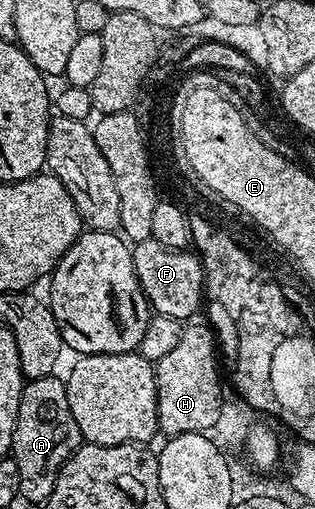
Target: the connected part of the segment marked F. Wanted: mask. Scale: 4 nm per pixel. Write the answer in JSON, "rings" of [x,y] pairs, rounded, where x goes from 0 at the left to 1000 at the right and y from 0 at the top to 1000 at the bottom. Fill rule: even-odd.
{"rings":[[[492,468],[448,472],[416,483],[422,503],[422,527],[435,534],[435,550],[460,574],[467,593],[479,599],[483,611],[495,617],[549,621],[571,629],[606,629],[619,615],[635,615],[651,593],[651,548],[644,542],[644,519],[632,513],[632,501],[603,489],[540,491],[524,487],[524,479],[498,479]]]}

